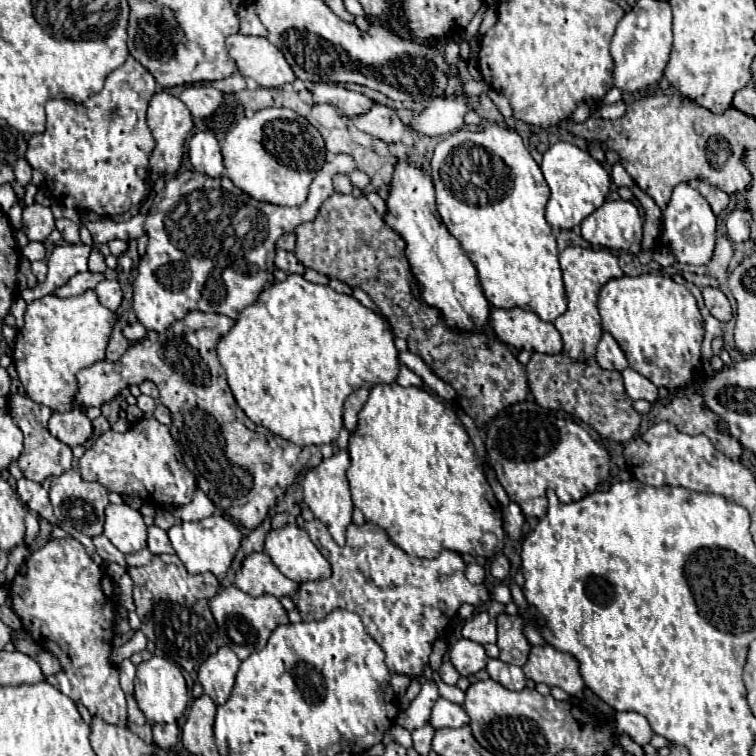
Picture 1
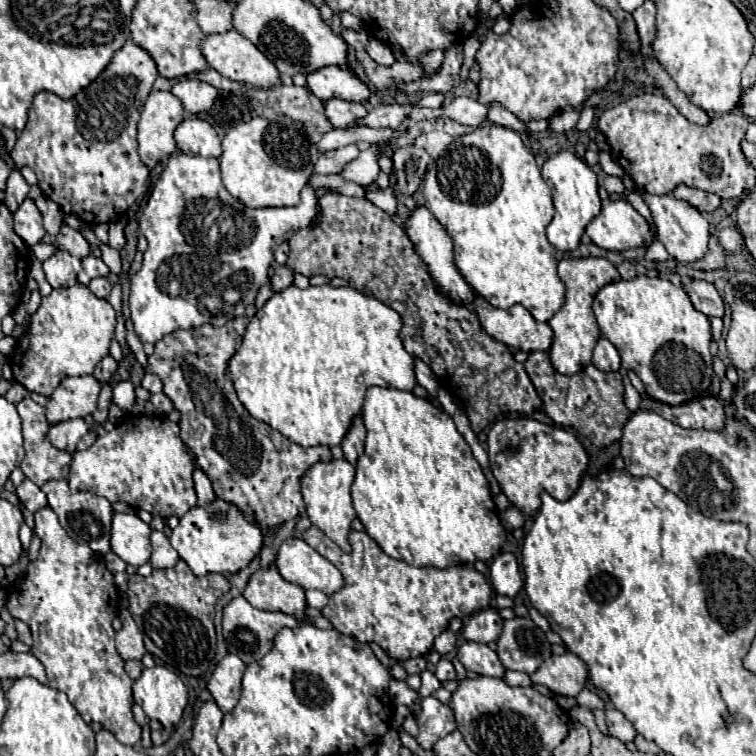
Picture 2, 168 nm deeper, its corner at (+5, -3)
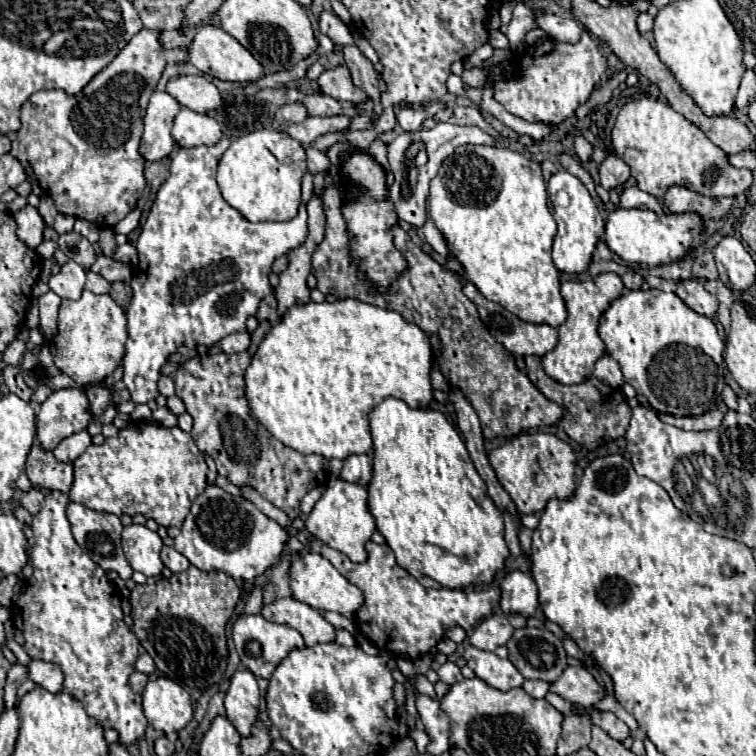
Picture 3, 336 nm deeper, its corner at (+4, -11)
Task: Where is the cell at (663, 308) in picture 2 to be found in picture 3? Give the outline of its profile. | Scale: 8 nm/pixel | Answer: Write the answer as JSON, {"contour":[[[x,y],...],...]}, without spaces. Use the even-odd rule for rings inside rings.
{"contour":[[[626,290],[618,296],[600,318],[598,326],[600,338],[606,344],[606,352],[614,356],[628,384],[640,392],[656,412],[666,412],[672,416],[696,416],[714,408],[714,400],[724,388],[724,342],[706,316],[698,316],[694,310],[686,308],[674,292],[664,290]]]}

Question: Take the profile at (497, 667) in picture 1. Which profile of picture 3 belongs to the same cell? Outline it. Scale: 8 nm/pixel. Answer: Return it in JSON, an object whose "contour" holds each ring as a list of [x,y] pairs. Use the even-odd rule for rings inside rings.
{"contour":[[[524,680],[522,688],[532,696],[532,698],[544,698],[544,694],[548,692],[550,684],[542,682],[542,680]]]}

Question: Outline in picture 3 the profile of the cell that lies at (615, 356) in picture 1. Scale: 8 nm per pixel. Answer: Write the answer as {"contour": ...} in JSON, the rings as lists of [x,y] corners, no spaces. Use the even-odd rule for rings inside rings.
{"contour":[[[604,354],[598,362],[596,362],[596,368],[594,368],[594,376],[598,380],[602,380],[604,384],[610,384],[614,388],[620,388],[624,384],[624,376],[618,368],[618,362],[610,356],[610,354]]]}

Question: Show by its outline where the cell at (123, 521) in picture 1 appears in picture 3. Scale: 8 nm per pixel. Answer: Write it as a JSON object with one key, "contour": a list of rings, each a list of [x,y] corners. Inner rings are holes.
{"contour":[[[140,524],[124,526],[122,550],[134,572],[142,572],[148,578],[158,576],[164,568],[160,560],[160,548],[162,548],[162,540],[156,532]]]}

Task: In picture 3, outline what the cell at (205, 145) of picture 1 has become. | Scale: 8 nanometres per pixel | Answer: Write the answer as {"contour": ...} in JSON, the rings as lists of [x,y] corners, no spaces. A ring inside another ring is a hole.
{"contour":[[[182,108],[174,120],[172,138],[182,148],[196,148],[196,146],[214,146],[222,138],[222,130],[218,122],[206,114],[192,112]]]}

